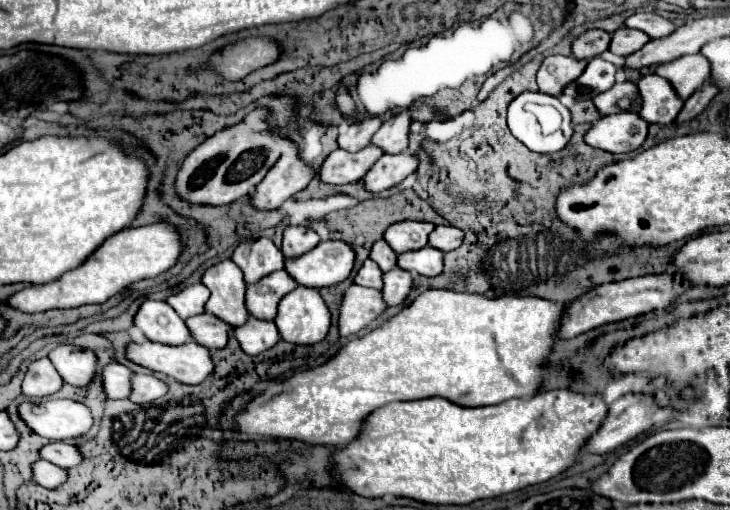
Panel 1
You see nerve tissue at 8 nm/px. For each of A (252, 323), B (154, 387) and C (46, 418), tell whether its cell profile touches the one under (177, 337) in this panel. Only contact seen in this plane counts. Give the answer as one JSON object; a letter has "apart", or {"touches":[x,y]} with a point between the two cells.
{"A":"apart","B":"apart","C":"apart"}

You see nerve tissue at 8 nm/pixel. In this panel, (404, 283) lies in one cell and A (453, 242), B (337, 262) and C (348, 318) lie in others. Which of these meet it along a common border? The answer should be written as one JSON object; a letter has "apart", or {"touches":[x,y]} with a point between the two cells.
{"A":"apart","B":"apart","C":{"touches":[382,298]}}

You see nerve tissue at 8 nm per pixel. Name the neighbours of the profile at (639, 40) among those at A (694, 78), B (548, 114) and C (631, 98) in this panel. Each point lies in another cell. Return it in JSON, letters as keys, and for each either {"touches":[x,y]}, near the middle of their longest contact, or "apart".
{"A":"apart","B":"apart","C":"apart"}

